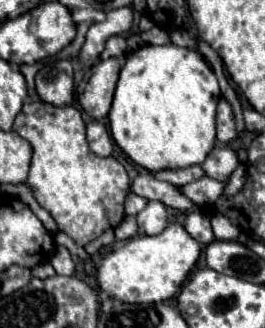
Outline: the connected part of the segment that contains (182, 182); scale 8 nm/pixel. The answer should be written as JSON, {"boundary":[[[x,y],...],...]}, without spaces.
{"boundary":[[[188,166],[188,168],[176,168],[176,170],[160,170],[154,172],[154,178],[170,182],[174,186],[186,186],[190,182],[196,182],[198,178],[202,178],[202,168],[200,166]]]}

